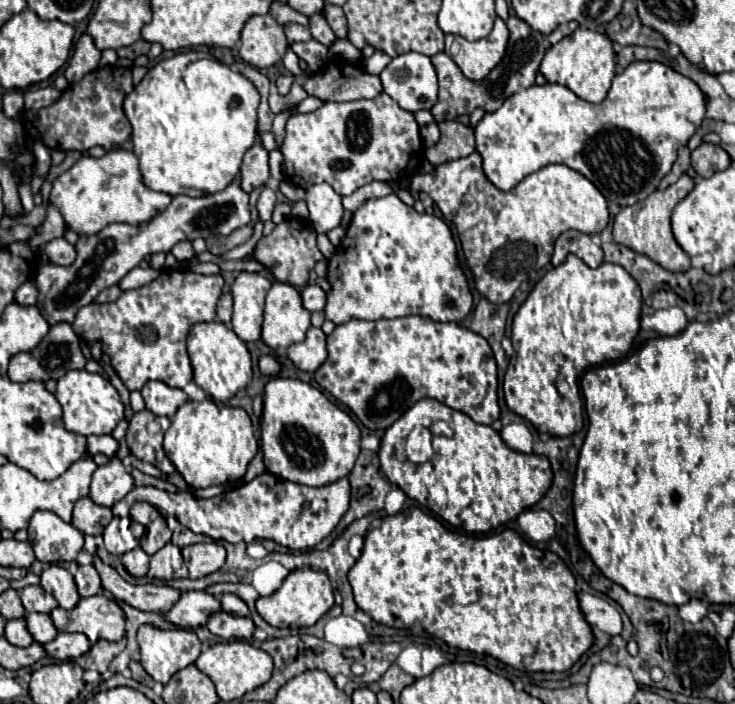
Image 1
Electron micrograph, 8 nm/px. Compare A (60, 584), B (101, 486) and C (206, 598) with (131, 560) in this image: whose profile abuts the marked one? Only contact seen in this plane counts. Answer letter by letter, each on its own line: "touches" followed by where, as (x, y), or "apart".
A: apart
B: apart
C: apart

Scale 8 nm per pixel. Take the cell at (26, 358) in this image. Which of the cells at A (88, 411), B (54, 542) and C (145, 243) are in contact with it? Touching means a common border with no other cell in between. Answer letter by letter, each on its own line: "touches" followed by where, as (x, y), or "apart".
A: touches (68, 371)
B: apart
C: touches (61, 322)

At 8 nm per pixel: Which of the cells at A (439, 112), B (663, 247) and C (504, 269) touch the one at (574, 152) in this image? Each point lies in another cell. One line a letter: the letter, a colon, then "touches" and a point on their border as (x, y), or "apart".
A: touches (508, 97)
B: touches (640, 200)
C: touches (535, 172)

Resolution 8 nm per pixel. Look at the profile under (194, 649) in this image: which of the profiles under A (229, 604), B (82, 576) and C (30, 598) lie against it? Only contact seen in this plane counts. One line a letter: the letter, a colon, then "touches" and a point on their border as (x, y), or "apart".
A: apart
B: apart
C: apart

